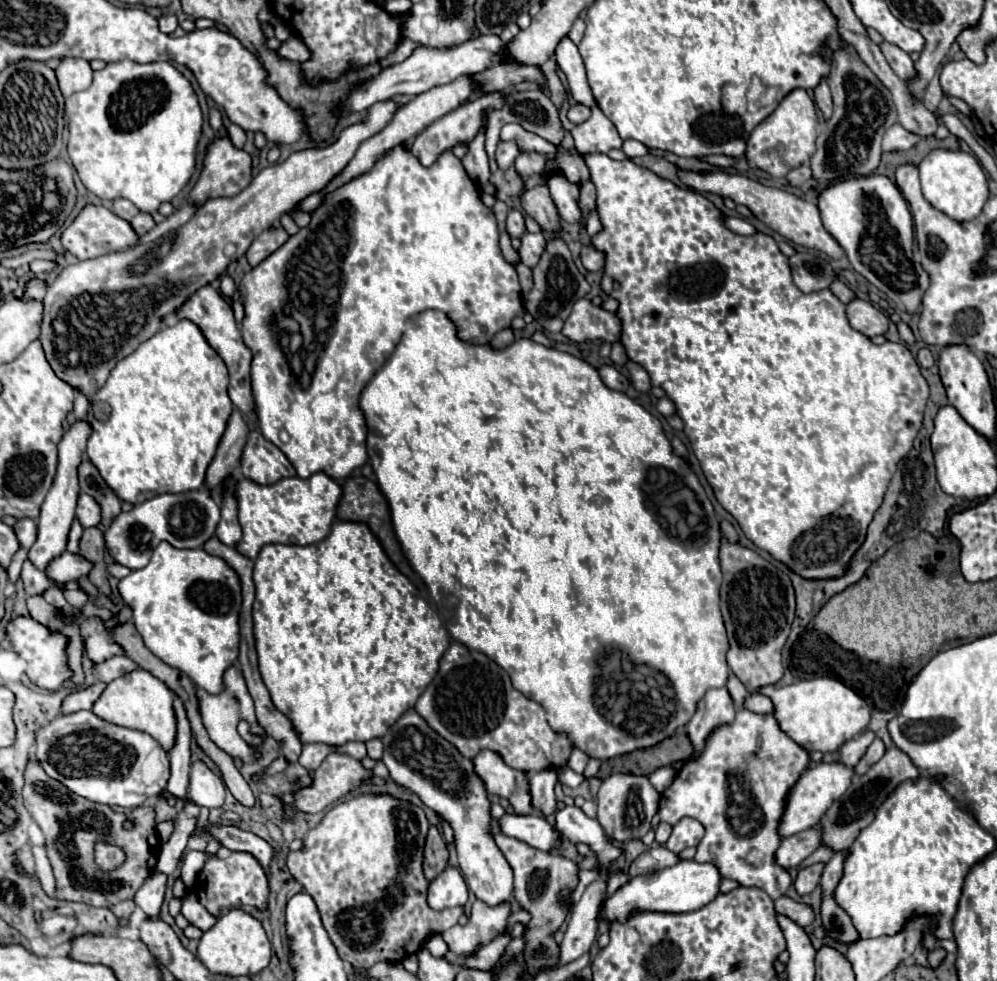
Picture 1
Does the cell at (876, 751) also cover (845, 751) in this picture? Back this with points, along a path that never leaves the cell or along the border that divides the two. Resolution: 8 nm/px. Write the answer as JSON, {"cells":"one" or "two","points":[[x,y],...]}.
{"cells":"two","points":[[854,768],[860,763],[860,760],[866,755],[866,752],[868,751],[870,744],[877,738]]}

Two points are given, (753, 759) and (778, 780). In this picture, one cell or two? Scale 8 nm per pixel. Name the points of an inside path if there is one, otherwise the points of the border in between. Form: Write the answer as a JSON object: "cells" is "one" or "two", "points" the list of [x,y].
{"cells":"one","points":[[767,769]]}

